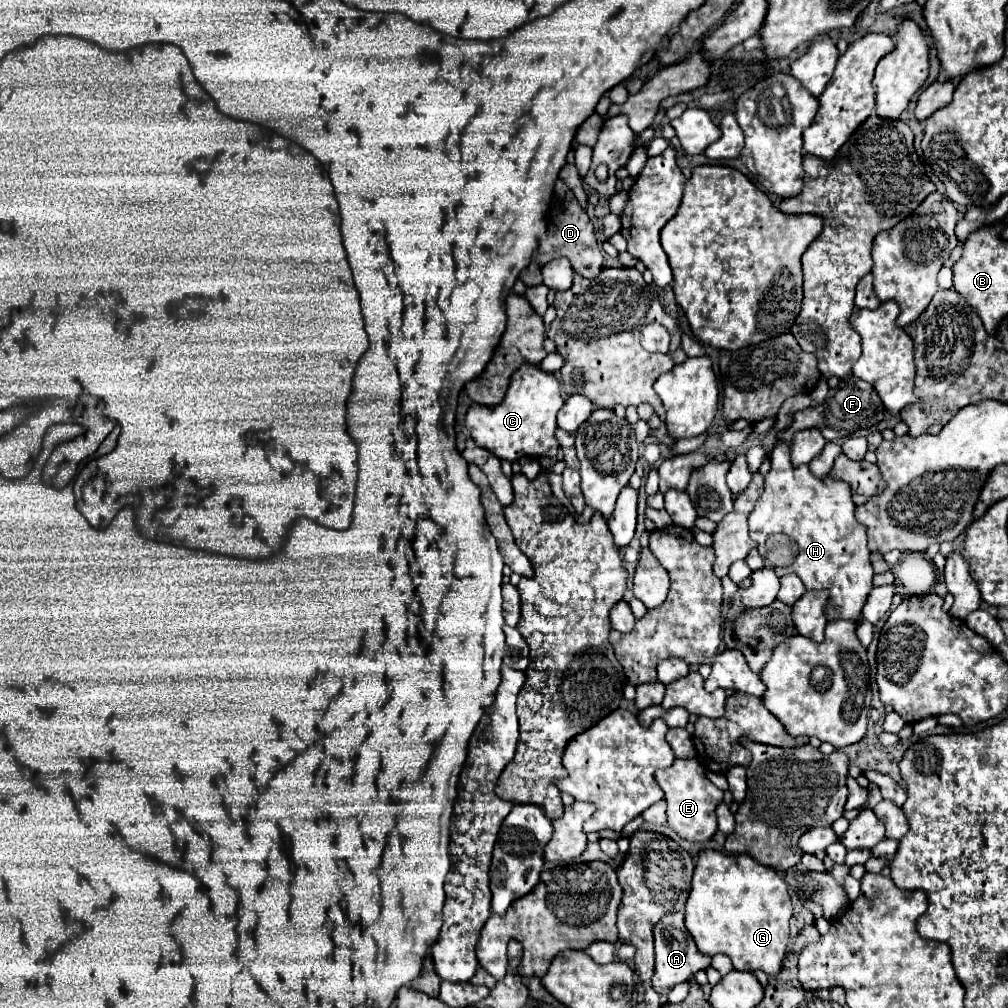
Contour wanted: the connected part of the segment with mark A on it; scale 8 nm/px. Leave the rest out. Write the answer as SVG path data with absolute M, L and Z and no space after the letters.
M672 912L660 918L654 928L654 946L656 946L656 972L652 976L652 986L654 988L674 988L676 984L690 980L694 972L706 970L710 966L710 956L704 956L698 952L690 932L684 926L684 914L682 912Z

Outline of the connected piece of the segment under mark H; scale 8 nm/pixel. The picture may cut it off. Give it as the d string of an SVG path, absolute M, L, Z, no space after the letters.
M778 442L770 452L770 472L764 478L764 492L748 516L750 538L758 544L758 552L764 556L764 564L768 568L772 568L778 576L800 576L806 590L830 590L830 598L824 610L828 620L846 618L858 622L866 596L872 590L874 572L870 564L870 550L866 546L866 528L856 522L854 508L856 506L852 504L848 484L834 480L832 476L824 476L824 480L814 478L808 466L792 466L790 444Z

